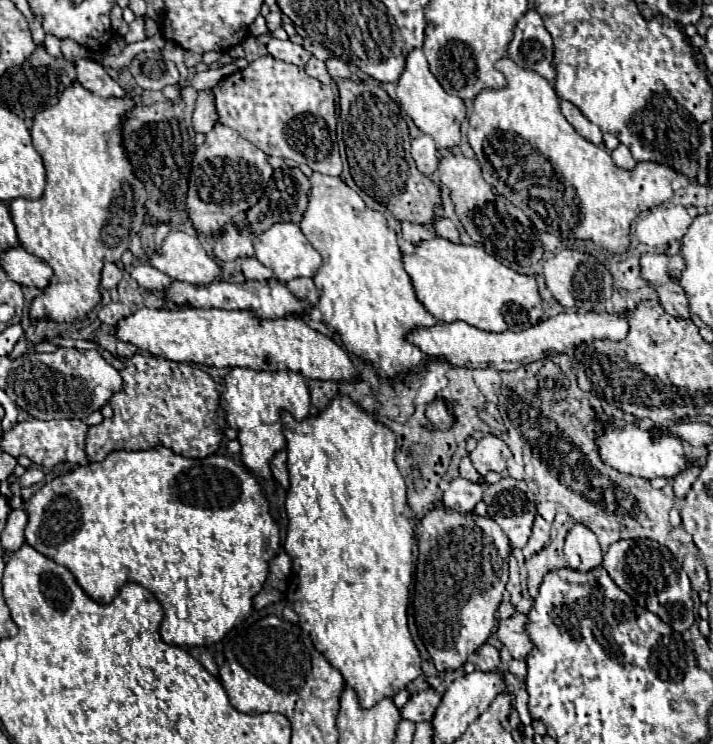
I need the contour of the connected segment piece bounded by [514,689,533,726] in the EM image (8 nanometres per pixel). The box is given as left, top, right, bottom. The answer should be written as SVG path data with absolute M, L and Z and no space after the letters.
M521 689L521 691L517 693L517 697L515 697L514 707L517 713L519 713L522 725L524 726L530 725L533 719L528 709L528 695L525 689Z

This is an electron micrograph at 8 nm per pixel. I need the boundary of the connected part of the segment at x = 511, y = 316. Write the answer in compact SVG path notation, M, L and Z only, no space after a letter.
M435 237L421 241L413 255L403 255L403 265L413 281L417 299L437 321L465 321L481 331L501 333L509 329L519 333L537 325L545 313L535 277L505 267L479 245L457 245Z

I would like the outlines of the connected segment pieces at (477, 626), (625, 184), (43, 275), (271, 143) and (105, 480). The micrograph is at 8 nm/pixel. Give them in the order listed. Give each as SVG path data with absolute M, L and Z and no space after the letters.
M441 501L419 521L417 525L419 561L415 571L415 625L423 645L427 647L437 671L455 671L463 667L481 645L487 643L495 627L495 613L503 601L505 585L509 579L509 557L513 547L503 529L489 517L469 513L457 513L445 507Z
M503 57L495 63L495 67L505 75L507 79L507 85L501 87L501 89L483 89L481 93L477 93L477 97L473 99L473 113L469 115L469 129L467 129L467 139L469 139L469 145L473 147L475 151L475 157L481 165L481 171L483 171L483 179L497 189L499 195L503 195L505 199L509 199L513 205L517 205L519 209L525 211L525 215L533 221L533 225L539 229L539 231L549 231L549 233L555 233L555 235L561 235L563 239L569 239L569 237L575 237L575 239L591 239L595 241L597 245L605 247L609 253L623 253L627 251L629 247L629 225L633 223L633 219L647 211L649 207L657 207L657 205L663 205L665 201L669 201L673 197L673 187L671 183L679 177L679 173L667 165L661 165L661 163L653 163L653 161L639 161L633 169L621 169L613 163L611 159L611 153L605 151L603 145L593 145L589 143L587 139L583 139L569 123L567 119L561 115L559 111L559 97L555 95L555 89L551 87L551 83L541 77L539 73L535 71L529 71L529 69L523 69L519 67L515 61L511 61L509 57Z
M23 247L5 251L1 265L15 283L25 287L45 289L53 277L53 269L43 259L27 253Z
M267 55L221 79L213 91L219 123L235 129L263 153L305 163L325 175L341 175L343 167L335 139L335 101L329 85L309 77L297 65L281 63Z
M151 447L147 451L111 451L105 461L101 463L89 463L83 467L77 467L69 471L67 475L55 477L51 483L41 487L33 497L27 501L20 496L14 495L9 501L11 508L23 509L29 517L29 523L25 527L25 541L27 545L35 547L43 555L51 557L55 563L61 563L69 567L81 585L81 589L95 599L97 603L111 603L115 599L115 593L125 585L125 583L139 583L145 589L149 589L157 601L161 603L165 617L161 623L161 639L169 645L177 647L203 647L203 645L213 645L221 641L235 625L243 623L251 611L253 611L253 597L263 589L267 575L269 575L269 561L279 553L279 527L275 519L269 513L269 501L263 495L263 489L259 481L253 477L249 469L245 469L241 463L233 461L231 457L225 455L209 455L205 459L189 459L183 455L177 455L169 447Z

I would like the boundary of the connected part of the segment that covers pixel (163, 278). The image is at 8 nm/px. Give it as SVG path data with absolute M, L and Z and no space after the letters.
M141 263L131 267L131 277L145 289L149 291L161 291L161 287L167 287L173 279L169 279L165 273L161 273L159 269L151 267L149 263Z

